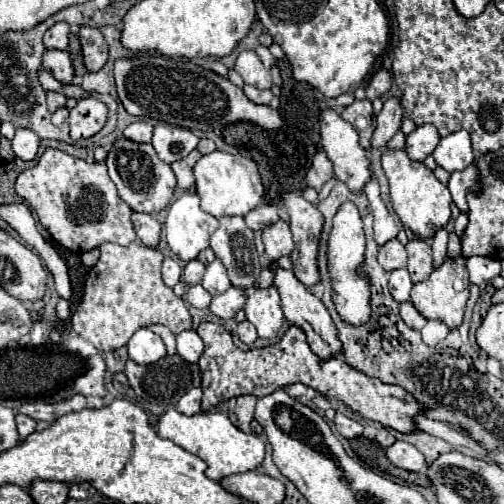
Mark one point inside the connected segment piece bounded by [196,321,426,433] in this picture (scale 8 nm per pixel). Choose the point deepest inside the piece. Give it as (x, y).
(227, 371)

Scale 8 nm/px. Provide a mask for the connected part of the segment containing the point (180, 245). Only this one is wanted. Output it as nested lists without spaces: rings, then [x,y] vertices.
[[[184,191],[166,215],[168,247],[182,261],[192,261],[208,247],[208,239],[216,227],[218,219],[200,209],[200,197],[194,191]]]

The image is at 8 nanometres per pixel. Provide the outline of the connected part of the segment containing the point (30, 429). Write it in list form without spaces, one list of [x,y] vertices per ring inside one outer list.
[[[16,415],[16,427],[18,427],[18,433],[22,435],[22,439],[26,439],[28,435],[32,435],[36,431],[36,421],[26,415]]]

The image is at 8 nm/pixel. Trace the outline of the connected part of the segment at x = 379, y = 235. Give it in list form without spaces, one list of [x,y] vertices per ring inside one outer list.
[[[372,177],[372,181],[366,185],[364,193],[370,201],[372,215],[374,215],[374,239],[378,245],[384,245],[386,241],[390,241],[398,235],[398,225],[380,197],[380,187],[378,187],[376,177]]]

